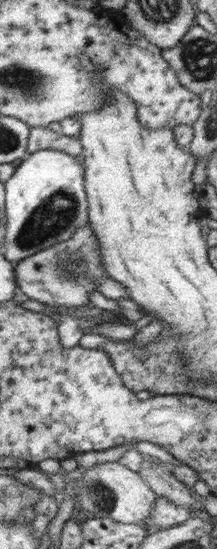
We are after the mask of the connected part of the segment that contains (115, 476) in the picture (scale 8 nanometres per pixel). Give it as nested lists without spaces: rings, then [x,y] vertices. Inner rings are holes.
[[[104,462],[88,467],[77,490],[77,508],[93,513],[98,518],[112,518],[119,522],[147,524],[153,517],[157,495],[145,478],[118,462]]]

